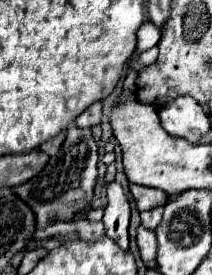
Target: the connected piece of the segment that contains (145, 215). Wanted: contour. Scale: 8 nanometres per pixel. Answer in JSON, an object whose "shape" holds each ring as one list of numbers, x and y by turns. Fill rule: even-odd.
{"shape":[[157,206,157,208,153,208,153,210,141,212,141,222,143,222,143,226,155,230,157,224,161,222,161,214,163,214,163,206]]}

